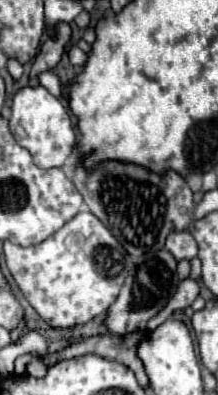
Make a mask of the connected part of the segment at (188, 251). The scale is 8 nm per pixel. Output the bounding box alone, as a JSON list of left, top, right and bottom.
[164,232,198,262]

